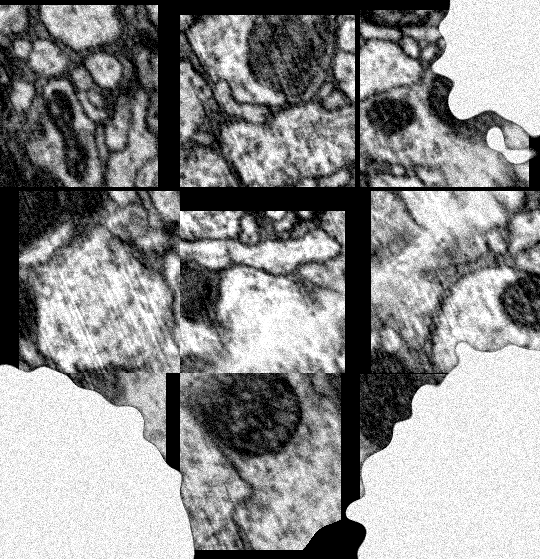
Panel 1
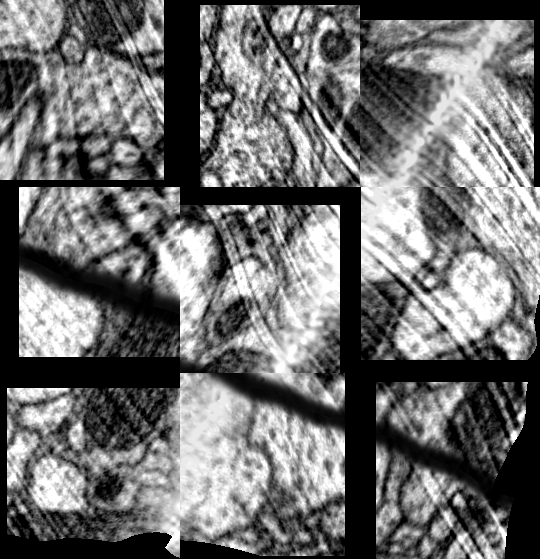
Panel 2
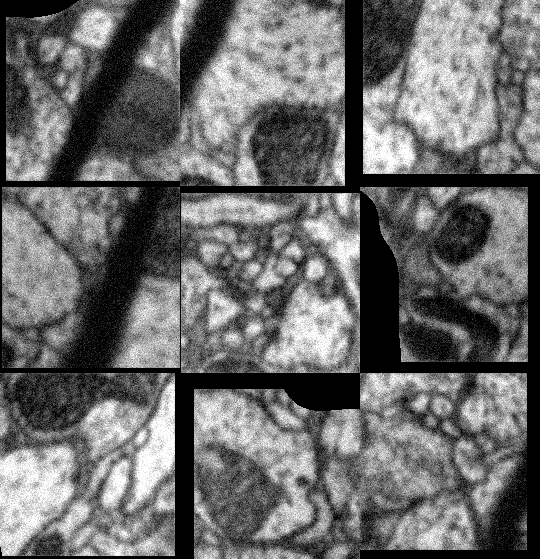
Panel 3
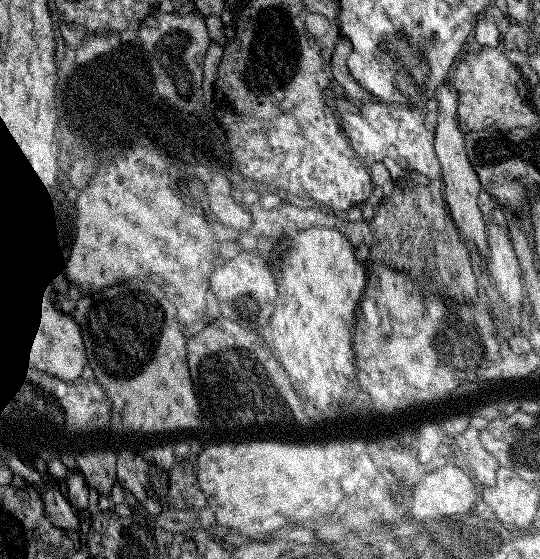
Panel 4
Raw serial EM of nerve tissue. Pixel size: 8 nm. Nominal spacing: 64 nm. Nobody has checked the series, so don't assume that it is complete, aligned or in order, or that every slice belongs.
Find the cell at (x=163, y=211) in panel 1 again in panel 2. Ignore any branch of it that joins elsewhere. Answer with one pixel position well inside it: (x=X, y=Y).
(x=302, y=172)

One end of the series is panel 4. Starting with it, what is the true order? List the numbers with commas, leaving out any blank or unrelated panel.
4, 3, 2, 1

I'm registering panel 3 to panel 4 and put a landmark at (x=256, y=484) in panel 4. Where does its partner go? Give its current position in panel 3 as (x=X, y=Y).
(x=172, y=349)

